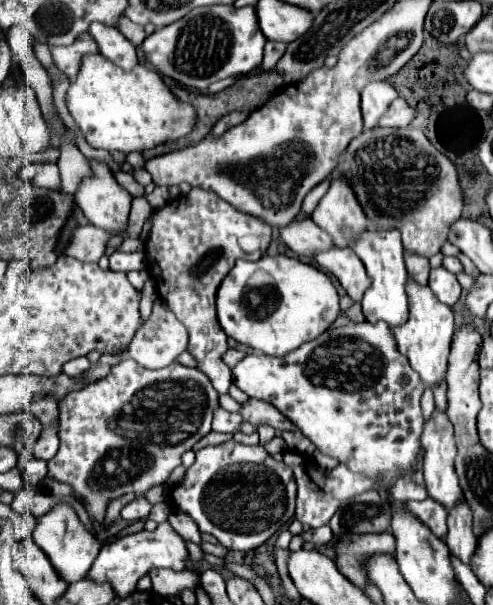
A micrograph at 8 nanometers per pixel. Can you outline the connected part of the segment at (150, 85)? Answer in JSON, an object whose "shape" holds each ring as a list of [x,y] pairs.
{"shape":[[[86,54],[82,58],[78,76],[66,92],[66,104],[74,122],[82,130],[86,142],[92,148],[104,148],[108,152],[142,152],[160,142],[166,142],[168,138],[180,138],[180,134],[186,134],[188,126],[192,126],[192,106],[180,106],[180,102],[176,102],[174,94],[166,88],[158,72],[142,64],[136,64],[132,70],[122,70],[102,54]]]}

